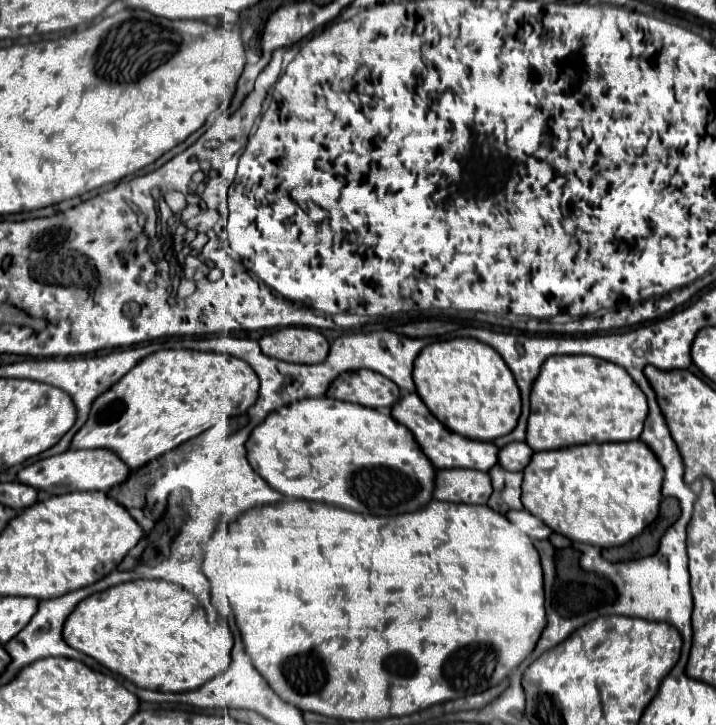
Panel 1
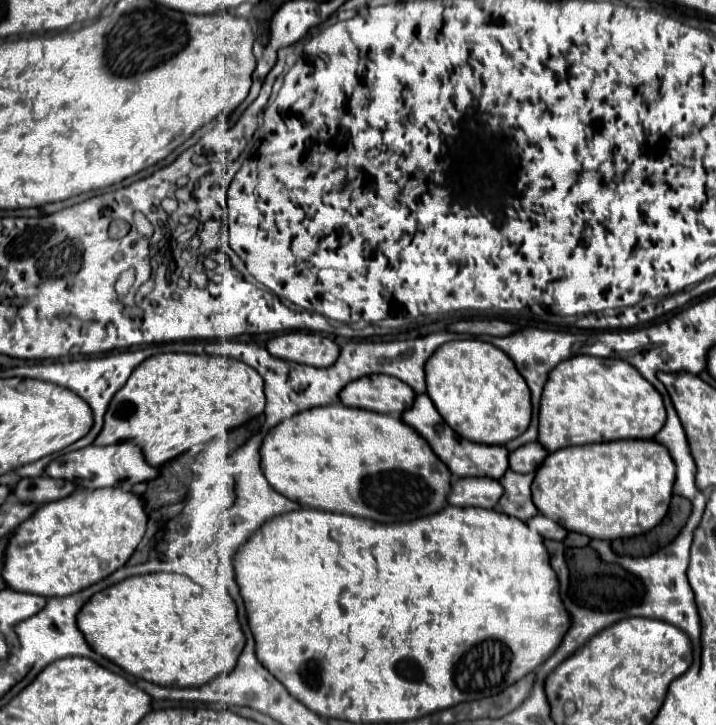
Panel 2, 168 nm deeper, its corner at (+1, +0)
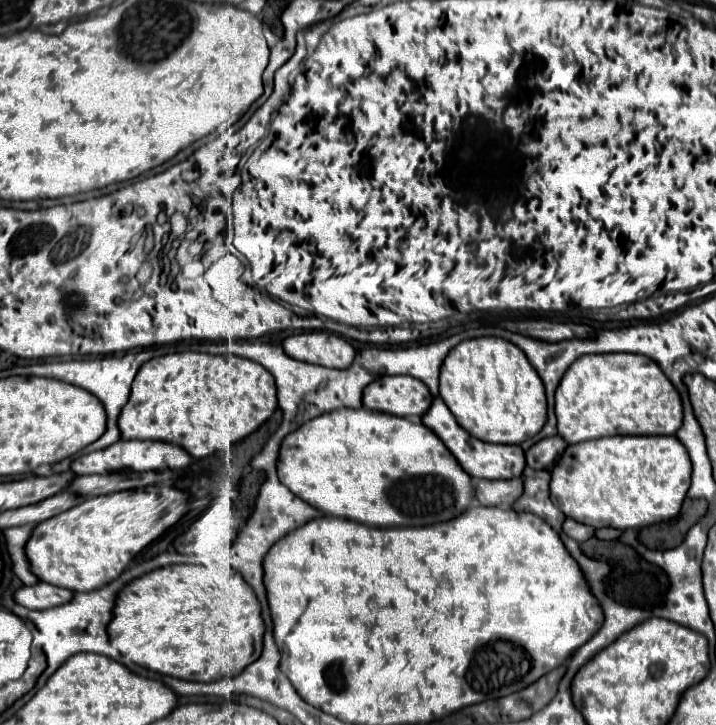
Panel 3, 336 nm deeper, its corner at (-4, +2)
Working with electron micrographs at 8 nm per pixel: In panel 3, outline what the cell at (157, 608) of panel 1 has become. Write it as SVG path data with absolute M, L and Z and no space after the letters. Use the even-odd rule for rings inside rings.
M189 564L157 568L129 582L117 594L113 618L107 624L111 644L131 662L159 674L195 682L213 682L223 676L237 676L257 658L257 654L261 654L263 632L265 626L259 602L237 570L233 574L213 574L203 566Z

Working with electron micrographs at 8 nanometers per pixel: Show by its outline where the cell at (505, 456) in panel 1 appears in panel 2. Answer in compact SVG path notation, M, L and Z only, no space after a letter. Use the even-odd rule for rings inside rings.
M538 442L524 444L518 450L510 452L510 468L514 472L528 474L528 472L538 470L538 466L544 462L546 456L548 456L548 450L542 444L538 444Z

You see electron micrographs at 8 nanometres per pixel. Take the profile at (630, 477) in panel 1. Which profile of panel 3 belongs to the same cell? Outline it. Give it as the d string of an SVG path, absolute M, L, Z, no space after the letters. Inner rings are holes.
M613 436L571 444L551 470L551 502L571 520L593 528L643 528L679 514L691 484L691 462L675 436Z

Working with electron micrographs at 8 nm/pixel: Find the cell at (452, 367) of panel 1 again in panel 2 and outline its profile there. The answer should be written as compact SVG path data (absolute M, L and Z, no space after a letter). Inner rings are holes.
M452 340L426 362L428 396L442 418L470 442L506 444L526 432L532 420L530 388L512 358L490 342Z

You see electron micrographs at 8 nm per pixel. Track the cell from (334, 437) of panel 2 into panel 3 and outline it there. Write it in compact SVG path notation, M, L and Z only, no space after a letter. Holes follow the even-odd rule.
M341 408L341 410L333 410L327 414L321 414L313 420L309 420L307 424L303 424L301 428L297 428L295 432L291 432L289 436L283 438L281 442L281 452L277 458L277 476L279 480L291 490L295 492L301 500L309 502L313 508L331 514L331 516L341 516L341 518L349 518L355 522L363 522L369 526L427 526L427 524L437 524L437 522L447 522L455 516L459 516L473 498L473 486L471 486L471 476L459 468L459 462L455 460L455 456L445 448L445 444L423 424L411 422L407 418L397 418L393 414L385 414L385 412L371 412L367 408Z

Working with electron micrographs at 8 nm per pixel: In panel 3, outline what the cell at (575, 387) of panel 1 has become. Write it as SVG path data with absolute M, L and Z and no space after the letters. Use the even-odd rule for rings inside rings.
M585 354L563 374L555 392L557 434L567 444L617 435L674 435L683 422L683 406L677 390L661 368L641 354Z

